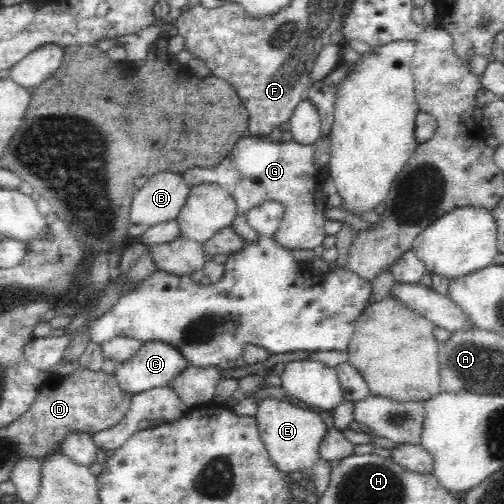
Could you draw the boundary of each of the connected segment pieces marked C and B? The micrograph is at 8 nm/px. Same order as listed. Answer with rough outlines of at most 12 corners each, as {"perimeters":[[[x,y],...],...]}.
{"perimeters":[[[143,342],[116,363],[130,394],[168,385],[190,366],[174,345]],[[159,171],[133,194],[129,238],[174,220],[190,186]]]}

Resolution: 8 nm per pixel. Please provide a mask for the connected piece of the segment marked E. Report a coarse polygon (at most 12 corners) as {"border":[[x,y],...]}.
{"border":[[286,399],[257,402],[270,460],[308,474],[328,428],[318,410]]}

